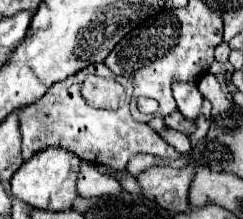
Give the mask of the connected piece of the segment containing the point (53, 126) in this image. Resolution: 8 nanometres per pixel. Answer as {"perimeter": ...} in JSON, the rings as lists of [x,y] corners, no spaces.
{"perimeter":[[[104,63],[88,65],[86,69],[78,71],[76,75],[72,75],[60,83],[54,83],[40,101],[18,111],[24,159],[30,159],[36,151],[50,147],[50,145],[58,145],[58,147],[78,155],[82,161],[88,161],[94,165],[106,165],[116,171],[124,171],[128,159],[138,153],[148,153],[148,155],[156,155],[156,157],[164,157],[164,159],[180,157],[180,153],[174,147],[170,147],[154,129],[150,129],[146,123],[138,123],[132,119],[130,109],[128,109],[128,101],[132,95],[132,83],[126,77],[118,77],[118,83],[122,83],[122,87],[126,89],[126,95],[118,109],[108,111],[108,109],[90,107],[80,95],[80,83],[90,73],[100,75],[100,77],[112,77],[112,71]]]}

